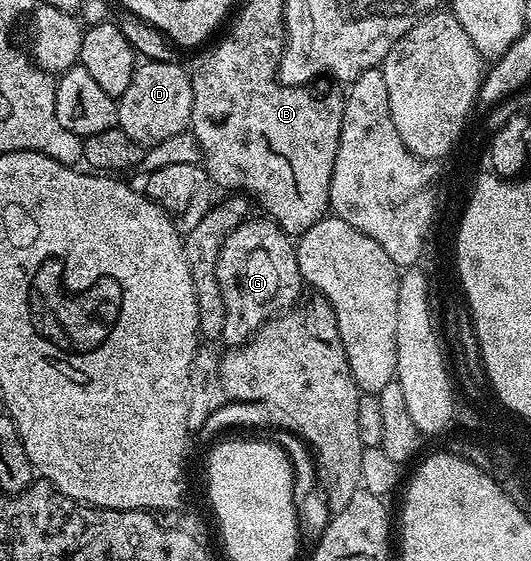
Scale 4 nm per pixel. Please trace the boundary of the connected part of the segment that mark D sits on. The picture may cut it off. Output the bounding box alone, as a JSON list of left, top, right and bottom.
[117,60,193,146]

